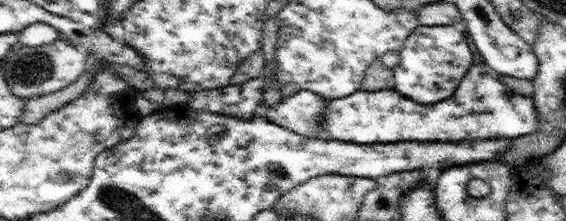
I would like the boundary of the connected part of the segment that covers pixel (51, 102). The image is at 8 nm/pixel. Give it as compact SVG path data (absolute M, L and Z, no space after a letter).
M76 80L60 91L54 91L36 98L23 98L24 107L20 122L26 125L40 123L48 112L64 107L73 99L76 99L85 89L88 89L90 84L78 83L78 80Z

